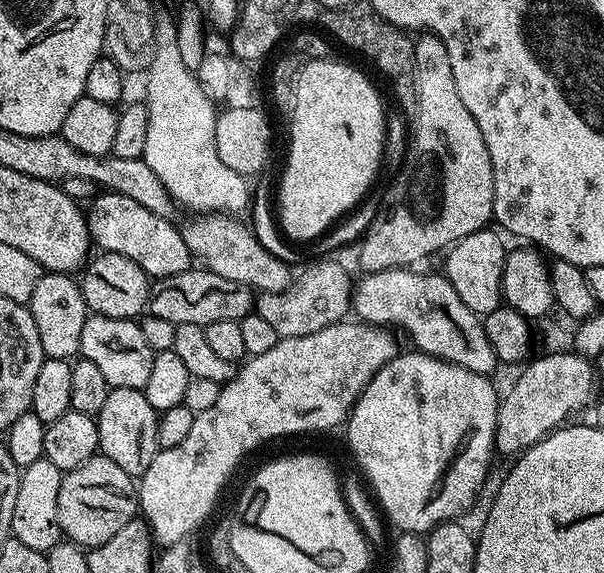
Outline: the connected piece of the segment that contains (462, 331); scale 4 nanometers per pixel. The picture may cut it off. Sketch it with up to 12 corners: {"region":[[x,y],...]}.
{"region":[[441,272],[359,276],[359,322],[487,375],[500,365]]}

